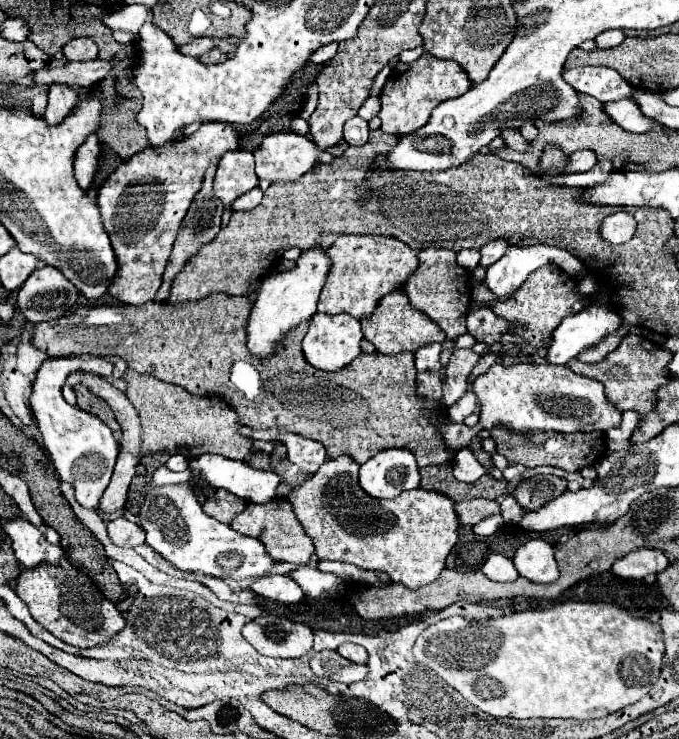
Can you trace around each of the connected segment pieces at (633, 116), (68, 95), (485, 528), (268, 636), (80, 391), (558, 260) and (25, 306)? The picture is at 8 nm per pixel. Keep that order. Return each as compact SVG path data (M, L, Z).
M631 99L603 103L603 111L609 115L613 123L617 123L621 129L629 133L649 133L655 127L655 121L645 117L637 103L633 103Z
M51 83L47 97L49 97L49 105L45 111L45 121L49 125L57 125L61 119L65 119L65 115L69 115L69 109L77 105L79 93L67 85Z
M491 515L483 521L479 521L477 525L473 525L473 531L477 535L493 535L501 525L503 525L503 517L501 515Z
M271 615L249 621L243 627L243 637L267 657L295 659L307 655L313 647L313 631L307 625L287 619L271 621Z
M75 385L75 393L77 393L77 399L79 399L77 405L79 405L83 411L97 415L111 431L115 431L115 433L121 431L121 429L119 429L119 423L115 421L115 415L113 415L113 411L111 411L111 407L109 407L101 397L93 395L85 385Z
M545 245L509 247L509 249L505 251L505 255L503 255L497 263L493 263L491 267L487 267L483 283L487 285L487 289L489 289L493 295L497 295L499 299L503 299L503 297L511 295L513 291L517 291L517 289L523 285L523 281L529 277L529 273L533 273L533 271L537 271L539 267L549 265L549 263L555 263L563 273L567 273L567 275L573 277L573 279L583 279L585 273L587 273L587 271L585 271L585 265L583 265L579 259L573 259L573 255L569 255L569 251L561 251L561 249L557 249L557 247L545 247Z
M51 265L37 267L17 293L19 313L31 321L53 321L65 315L77 301L79 291Z

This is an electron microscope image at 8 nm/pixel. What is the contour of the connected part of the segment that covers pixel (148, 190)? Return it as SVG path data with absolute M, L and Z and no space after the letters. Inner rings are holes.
M203 123L201 129L197 129L183 141L169 141L161 147L147 147L135 153L107 177L107 181L97 191L97 205L101 211L105 231L111 239L111 247L117 257L117 273L107 289L111 297L127 305L143 305L147 301L153 301L157 289L161 287L161 275L165 271L165 263L175 243L181 219L189 209L189 201L193 201L193 195L201 189L205 167L209 167L209 161L221 159L225 151L235 149L239 149L239 137L233 127L225 123Z

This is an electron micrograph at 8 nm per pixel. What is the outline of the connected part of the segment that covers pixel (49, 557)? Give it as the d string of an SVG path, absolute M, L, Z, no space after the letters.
M11 519L3 523L5 533L11 537L15 557L21 567L37 567L41 563L59 565L63 557L63 549L45 539L45 535L31 525L27 519Z

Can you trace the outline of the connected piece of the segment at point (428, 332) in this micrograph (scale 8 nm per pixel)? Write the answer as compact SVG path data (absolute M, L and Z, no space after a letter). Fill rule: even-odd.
M403 289L391 291L389 295L381 297L375 311L371 313L371 317L361 319L361 327L363 327L363 337L367 341L371 341L379 353L385 353L385 355L417 351L419 347L423 347L427 343L443 343L445 341L445 333L425 313L411 307Z

